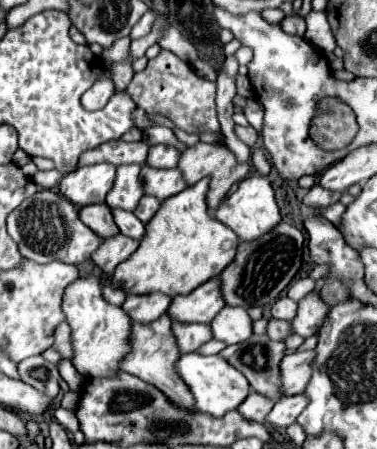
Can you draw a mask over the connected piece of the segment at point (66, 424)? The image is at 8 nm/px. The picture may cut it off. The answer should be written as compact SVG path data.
M60 407L60 409L56 409L54 417L58 419L58 423L60 423L60 425L62 425L66 431L70 431L70 433L78 431L78 419L76 419L74 411L68 411L68 409Z

